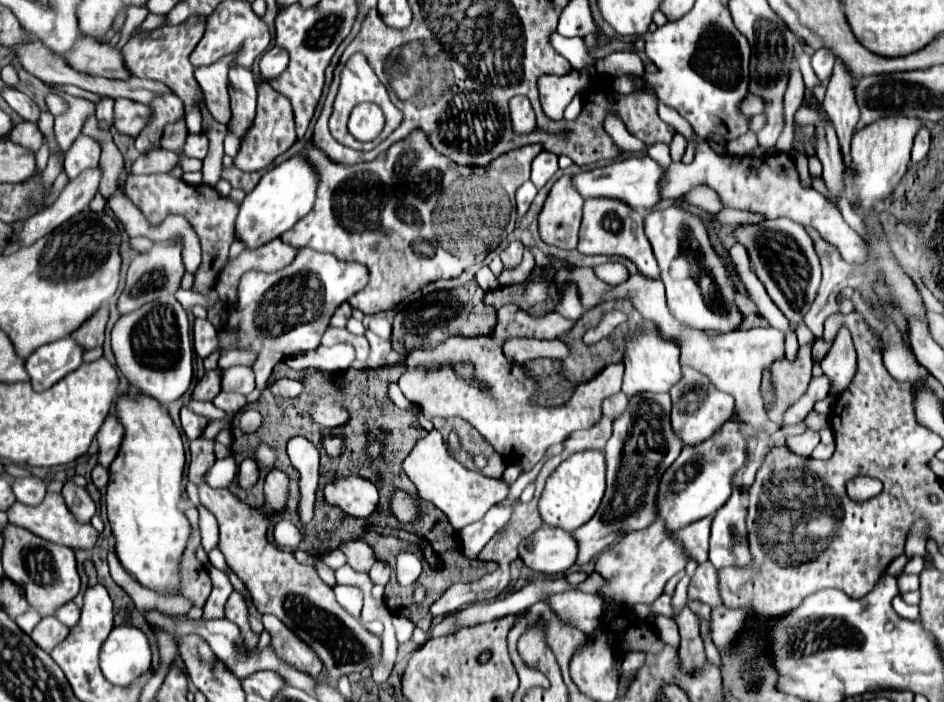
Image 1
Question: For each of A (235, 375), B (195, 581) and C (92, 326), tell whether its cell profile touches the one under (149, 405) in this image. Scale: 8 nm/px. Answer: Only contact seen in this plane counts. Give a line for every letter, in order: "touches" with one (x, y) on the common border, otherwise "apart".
A: apart
B: touches (184, 548)
C: apart

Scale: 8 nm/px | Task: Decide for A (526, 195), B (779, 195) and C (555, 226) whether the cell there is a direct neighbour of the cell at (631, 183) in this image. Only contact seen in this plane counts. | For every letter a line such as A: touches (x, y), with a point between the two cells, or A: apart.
A: apart
B: touches (663, 182)
C: touches (575, 188)

